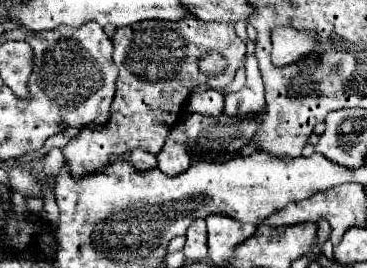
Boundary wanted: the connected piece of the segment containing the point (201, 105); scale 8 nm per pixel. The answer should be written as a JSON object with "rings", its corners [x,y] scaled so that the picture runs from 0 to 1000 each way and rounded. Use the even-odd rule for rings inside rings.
{"rings":[[[569,336],[515,358],[504,410],[510,425],[548,425],[548,433],[597,433],[608,418],[608,351]]]}

